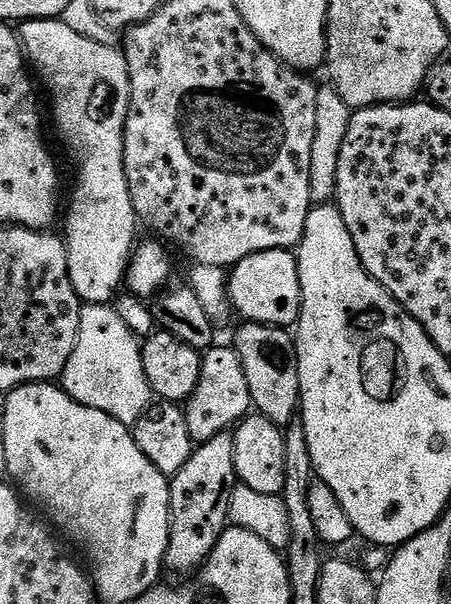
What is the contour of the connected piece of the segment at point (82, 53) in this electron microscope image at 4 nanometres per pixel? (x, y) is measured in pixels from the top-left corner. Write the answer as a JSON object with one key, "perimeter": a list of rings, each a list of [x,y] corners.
{"perimeter":[[[51,17],[23,22],[18,32],[20,48],[24,50],[29,66],[48,88],[56,133],[60,136],[61,143],[68,148],[69,155],[76,160],[76,186],[72,189],[72,202],[68,205],[68,218],[64,221],[65,231],[62,233],[68,247],[68,274],[74,291],[84,303],[111,302],[121,292],[120,284],[128,269],[127,292],[145,299],[155,298],[171,282],[168,280],[172,277],[172,257],[167,253],[169,250],[156,239],[142,242],[132,253],[138,218],[130,199],[130,187],[124,170],[124,128],[132,88],[123,48],[94,43],[94,39],[86,39],[86,35],[78,35],[78,31],[66,27],[62,19]]]}

